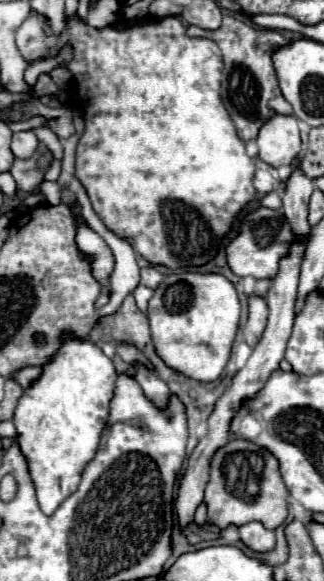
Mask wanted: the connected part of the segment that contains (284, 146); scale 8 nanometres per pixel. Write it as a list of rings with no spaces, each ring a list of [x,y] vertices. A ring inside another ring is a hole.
[[[275,115],[259,131],[259,159],[271,167],[289,167],[301,153],[299,121],[293,115]]]

